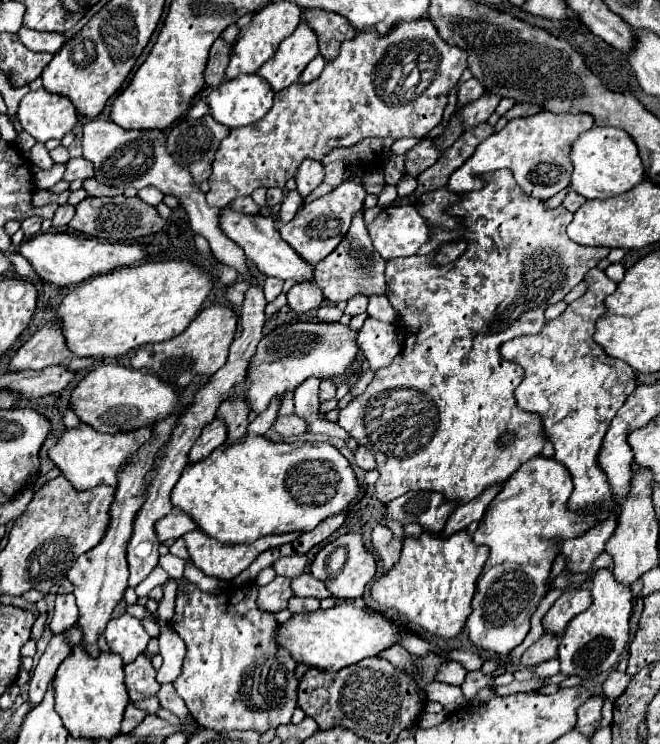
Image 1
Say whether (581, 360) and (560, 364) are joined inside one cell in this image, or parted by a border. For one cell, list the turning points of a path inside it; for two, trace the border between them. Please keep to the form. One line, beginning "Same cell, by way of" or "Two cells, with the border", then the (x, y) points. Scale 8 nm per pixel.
Same cell, by way of (579, 362)

